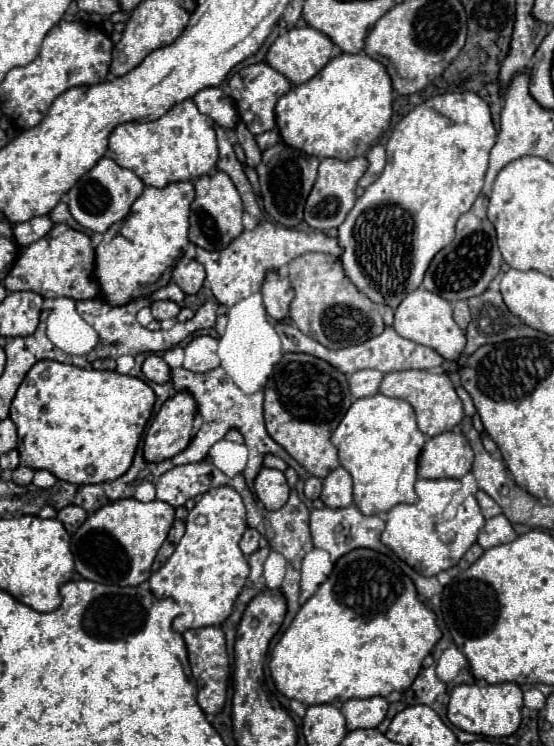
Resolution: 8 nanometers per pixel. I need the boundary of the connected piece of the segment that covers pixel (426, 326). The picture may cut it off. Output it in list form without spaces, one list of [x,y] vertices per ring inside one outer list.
[[[417,288],[415,292],[411,292],[399,304],[399,308],[395,310],[395,324],[393,324],[393,328],[397,330],[399,336],[437,350],[445,360],[457,360],[461,356],[463,348],[465,348],[465,342],[467,342],[465,340],[465,332],[453,320],[451,304],[447,300],[443,300],[441,296],[425,290],[425,288]]]

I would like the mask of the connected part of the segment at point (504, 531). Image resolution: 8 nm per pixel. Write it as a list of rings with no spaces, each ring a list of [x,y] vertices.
[[[499,514],[491,520],[485,522],[485,526],[479,530],[479,544],[487,550],[487,548],[493,548],[493,546],[499,546],[499,544],[507,544],[507,542],[513,542],[517,538],[511,522]]]

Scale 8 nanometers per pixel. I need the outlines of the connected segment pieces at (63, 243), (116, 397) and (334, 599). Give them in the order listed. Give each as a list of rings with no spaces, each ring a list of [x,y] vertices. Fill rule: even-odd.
[[[55,224],[47,236],[21,250],[5,278],[5,288],[9,292],[31,290],[43,298],[67,296],[73,300],[91,300],[99,296],[101,286],[95,280],[95,250],[91,246],[91,238],[67,224]]]
[[[41,360],[27,372],[11,402],[20,464],[49,470],[71,484],[115,480],[129,470],[153,404],[155,392],[135,376]]]
[[[357,548],[335,562],[331,576],[301,606],[291,626],[271,652],[269,670],[275,686],[287,698],[311,704],[339,704],[351,698],[389,696],[393,690],[407,690],[421,670],[423,658],[433,650],[441,632],[435,614],[417,598],[415,584],[385,554]]]

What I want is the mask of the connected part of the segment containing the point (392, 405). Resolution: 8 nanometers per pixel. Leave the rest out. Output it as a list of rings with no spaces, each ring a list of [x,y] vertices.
[[[385,394],[355,400],[331,434],[331,442],[339,450],[341,466],[353,476],[353,500],[363,514],[387,512],[395,504],[417,500],[413,484],[425,436],[417,428],[415,410],[409,402]]]

